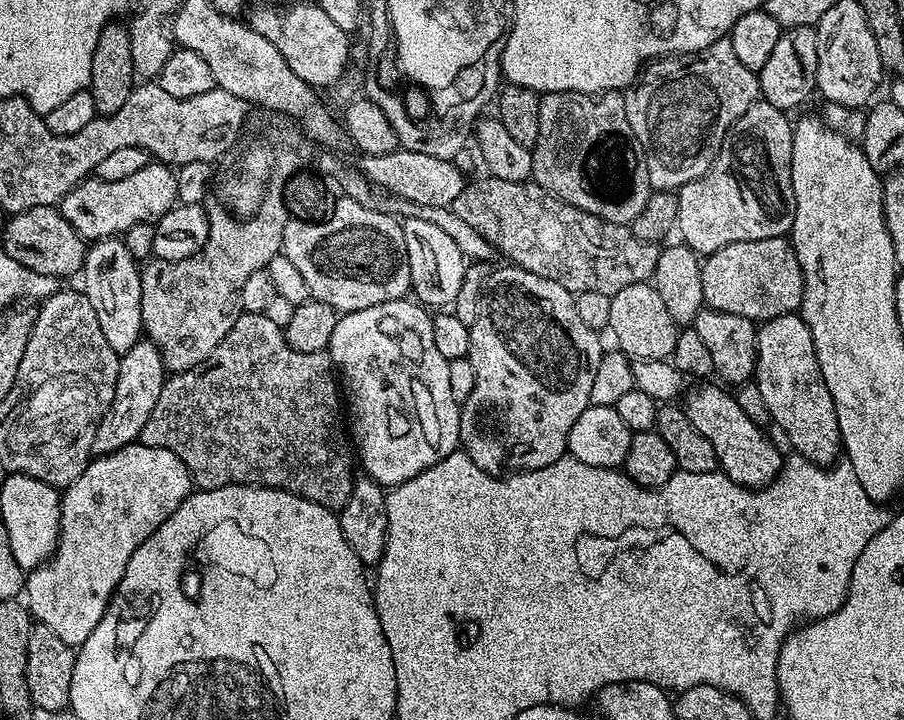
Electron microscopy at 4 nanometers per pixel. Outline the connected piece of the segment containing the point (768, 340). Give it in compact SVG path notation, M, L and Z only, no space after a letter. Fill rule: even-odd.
M779 316L757 327L754 382L766 402L771 423L776 423L788 435L789 442L796 447L793 449L815 464L835 465L842 445L834 398L830 398L830 390L826 390L814 350L814 338L803 316Z

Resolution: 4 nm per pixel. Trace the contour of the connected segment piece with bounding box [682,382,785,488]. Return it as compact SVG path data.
M712 382L701 383L704 384L701 388L694 389L692 393L689 391L688 401L683 401L682 407L689 422L698 434L702 434L702 438L706 438L706 442L710 442L710 446L714 446L719 471L744 488L764 488L776 479L784 466L785 457L780 456L779 450L768 441L765 429L755 424L746 410L738 406L731 391L725 390L719 383L708 383Z

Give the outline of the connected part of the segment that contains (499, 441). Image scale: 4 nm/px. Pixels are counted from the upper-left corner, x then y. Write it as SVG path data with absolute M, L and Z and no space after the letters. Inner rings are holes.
M506 266L491 273L484 290L480 297L480 309L478 318L469 327L470 350L467 354L467 360L474 366L476 381L474 390L464 401L460 409L460 443L462 450L470 459L475 462L482 470L486 470L492 476L503 477L505 474L515 474L518 472L533 472L542 466L550 466L555 460L560 459L568 451L568 435L570 426L578 422L578 414L588 408L588 399L590 398L590 386L594 383L594 374L598 371L598 362L602 355L600 348L601 337L590 326L582 323L582 318L578 318L576 309L576 298L573 293L568 292L557 282L552 282L549 278L539 277L538 274L528 272L515 266Z

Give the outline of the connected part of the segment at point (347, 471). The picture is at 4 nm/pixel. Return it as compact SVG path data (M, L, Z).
M241 311L239 318L230 326L230 334L214 346L214 350L198 366L194 366L185 372L169 375L162 386L162 394L154 402L154 410L150 410L150 418L146 418L146 426L142 426L142 434L139 443L155 448L170 450L170 454L178 454L186 466L186 470L192 476L192 483L199 491L214 490L231 484L247 484L249 486L263 486L266 488L280 488L295 496L306 498L310 502L318 502L318 506L339 510L346 506L350 499L350 490L354 479L354 448L350 443L346 424L340 421L340 408L342 412L342 388L338 383L338 373L332 363L332 357L327 351L303 352L294 350L286 342L283 328L274 326L270 318L262 312Z

